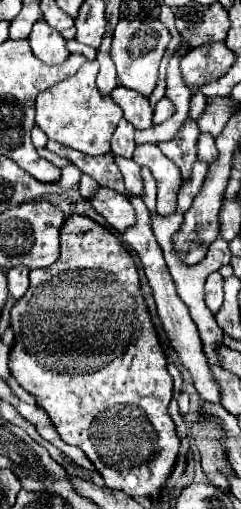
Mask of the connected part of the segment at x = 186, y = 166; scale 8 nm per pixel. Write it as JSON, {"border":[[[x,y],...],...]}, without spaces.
{"border":[[[188,118],[188,122],[184,122],[184,126],[180,128],[178,138],[174,138],[172,142],[160,144],[160,150],[164,152],[164,156],[168,156],[180,168],[182,184],[188,184],[188,180],[192,176],[192,164],[196,162],[198,136],[200,136],[198,124]]]}

